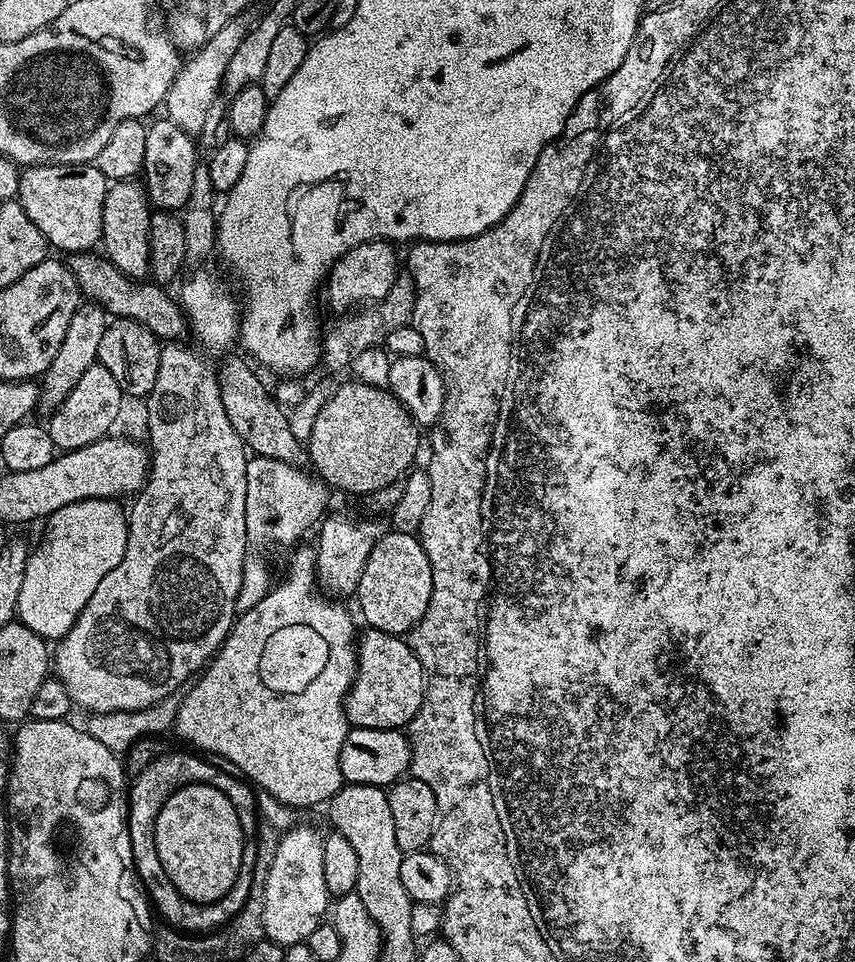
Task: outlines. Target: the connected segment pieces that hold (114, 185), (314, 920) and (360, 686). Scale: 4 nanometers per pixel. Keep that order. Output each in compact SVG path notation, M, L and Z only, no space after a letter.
M117 180L109 183L108 193L102 202L102 234L100 244L103 255L122 275L133 282L140 282L149 275L150 218L153 209L148 202L148 193L143 183L136 180Z
M299 824L281 835L274 866L270 866L270 874L266 874L266 898L262 898L265 937L285 946L305 943L314 926L325 923L330 912L330 897L322 871L324 836L308 824Z
M368 628L358 636L356 677L348 689L346 711L353 728L403 729L424 701L426 677L422 662L414 654L407 639L391 636L377 628Z

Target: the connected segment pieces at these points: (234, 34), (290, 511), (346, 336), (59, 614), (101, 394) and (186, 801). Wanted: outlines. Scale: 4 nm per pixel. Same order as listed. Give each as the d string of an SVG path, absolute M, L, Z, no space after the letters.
M250 4L234 18L230 18L222 29L191 55L193 57L189 61L187 59L181 65L179 74L175 76L170 90L167 91L162 108L163 111L166 110L165 117L185 135L199 135L203 127L208 124L210 110L223 87L226 66L229 65L230 59L234 58L239 43L245 40L246 34L259 22L263 13L262 8Z
M253 455L246 466L246 534L249 549L268 548L271 544L295 545L299 536L315 529L328 508L329 489L319 479L273 457Z
M397 275L394 286L390 286L390 294L386 294L386 298L337 319L340 321L328 333L323 333L322 364L325 364L332 372L340 372L343 368L344 371L351 369L354 358L358 358L362 350L381 347L384 340L390 338L392 331L410 323L415 301L416 284L412 281L411 275Z
M119 499L70 502L62 510L47 517L48 529L40 545L28 553L26 574L22 574L22 590L18 594L19 623L49 642L67 634L78 614L90 602L90 594L98 590L98 582L122 562L128 541L126 508Z
M97 363L82 374L78 386L66 394L66 402L58 406L58 410L47 417L46 427L54 446L60 452L73 452L82 446L90 446L94 442L105 439L112 428L112 423L120 416L120 403L125 403L124 391L114 382L110 370Z
M187 784L172 792L156 819L154 842L158 858L162 858L162 870L170 874L170 882L178 886L180 893L195 904L209 904L222 898L241 879L244 828L234 802L213 784Z

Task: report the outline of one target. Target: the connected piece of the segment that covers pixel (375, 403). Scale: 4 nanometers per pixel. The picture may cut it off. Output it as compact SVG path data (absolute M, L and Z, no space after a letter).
M341 383L318 410L318 419L306 437L306 456L312 459L311 471L329 489L367 494L390 486L415 465L422 429L387 388L347 383Z

